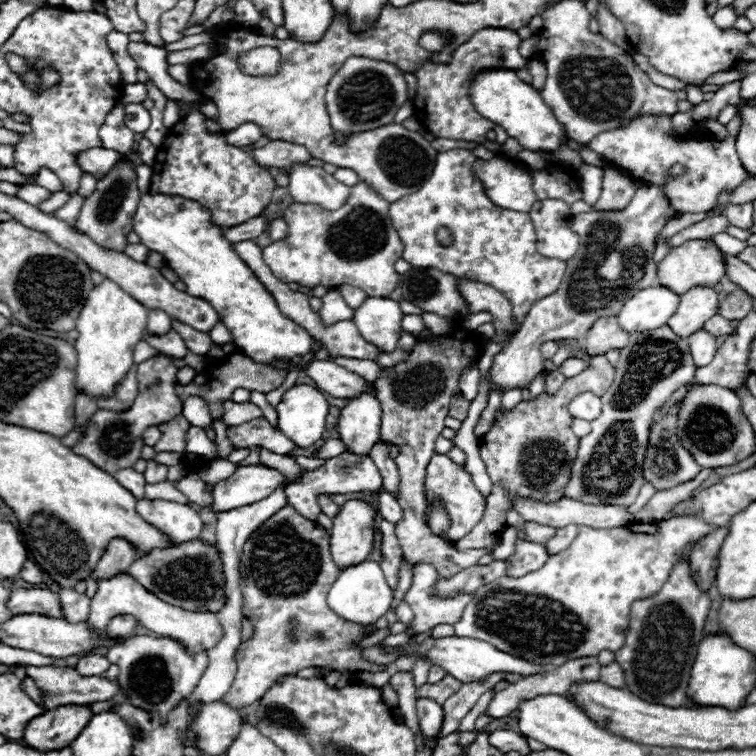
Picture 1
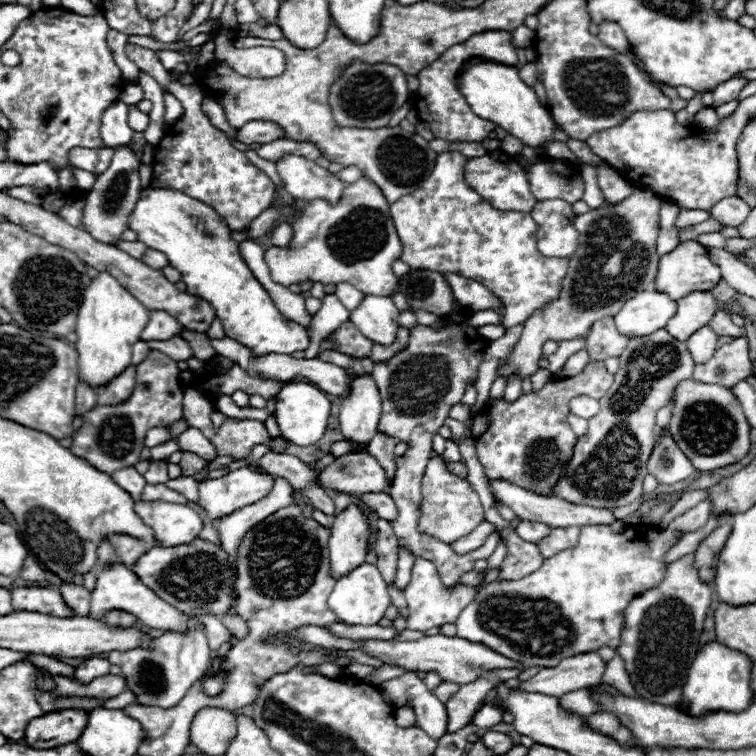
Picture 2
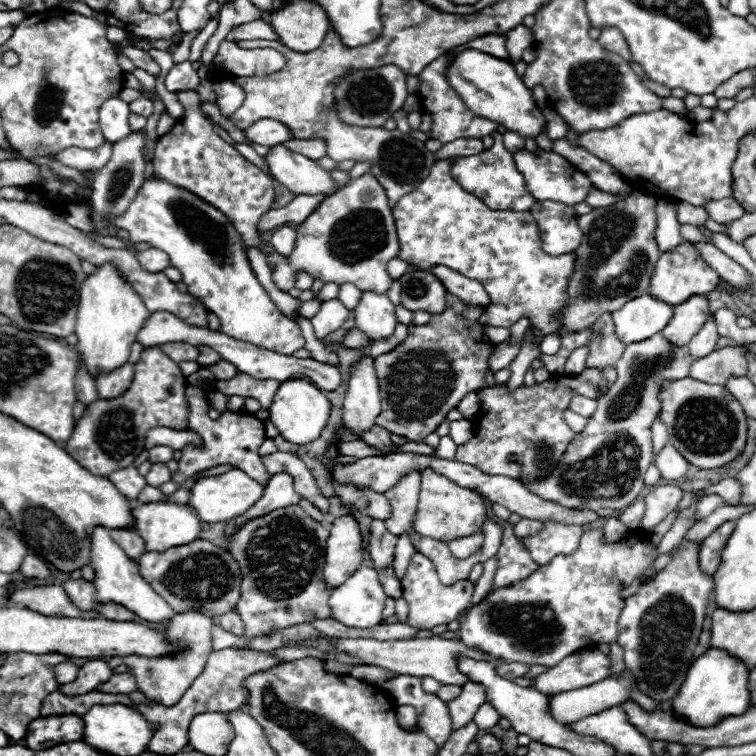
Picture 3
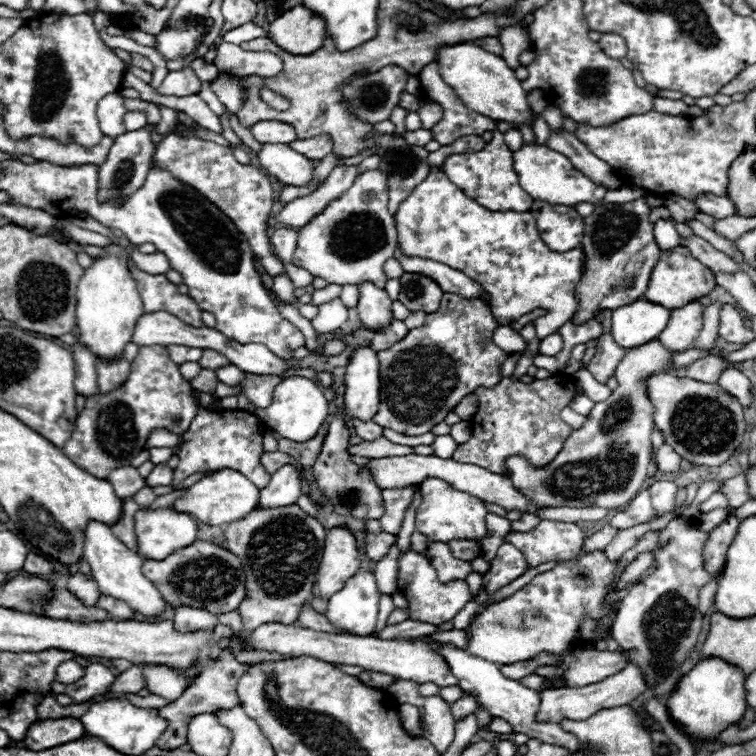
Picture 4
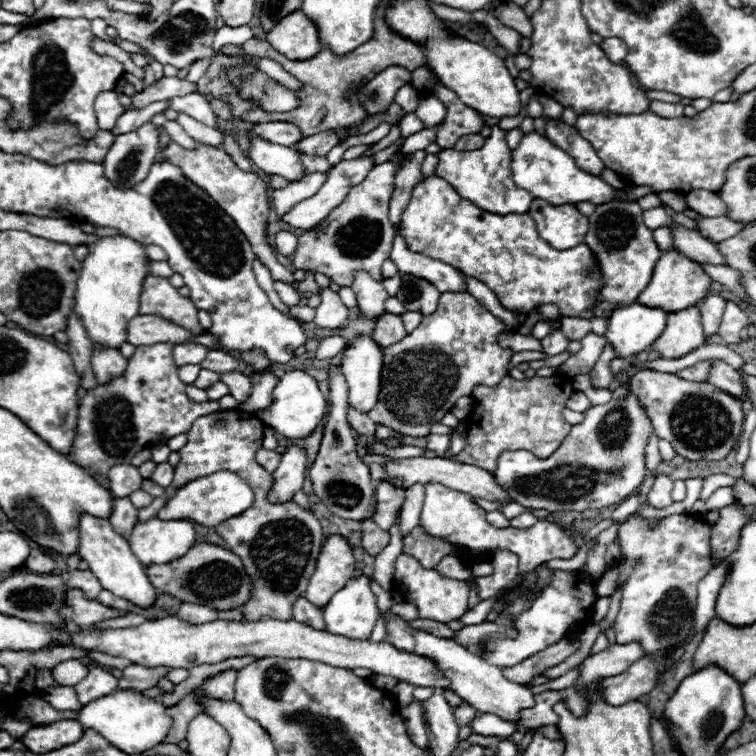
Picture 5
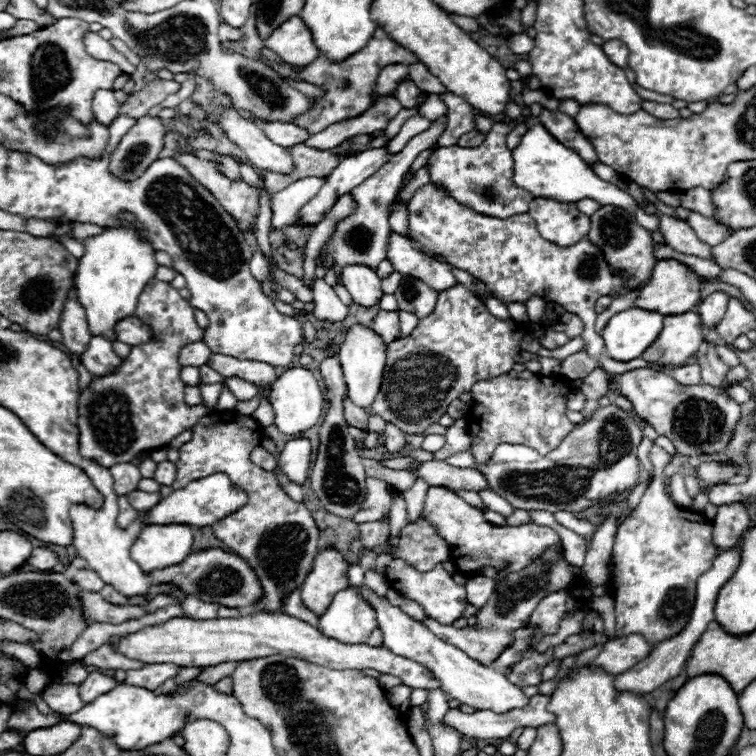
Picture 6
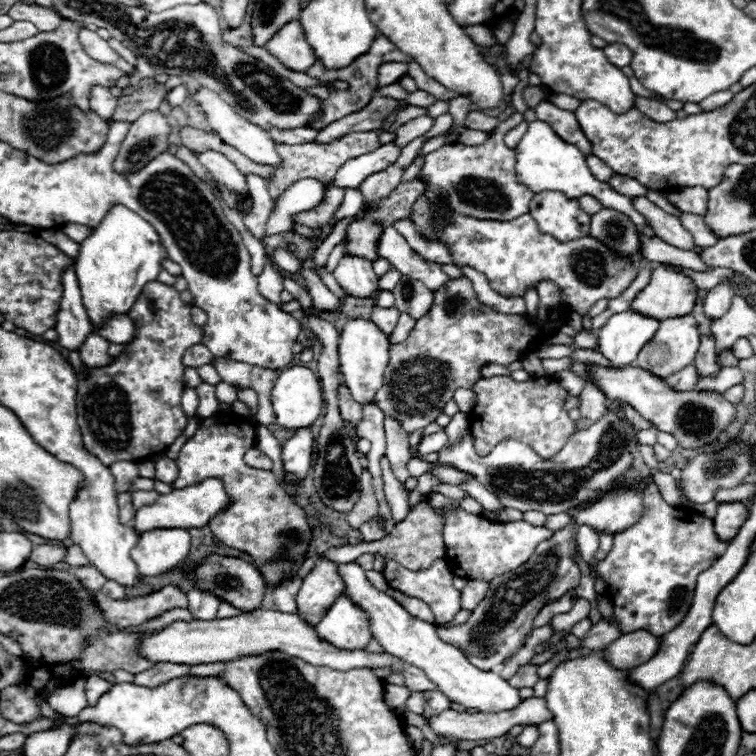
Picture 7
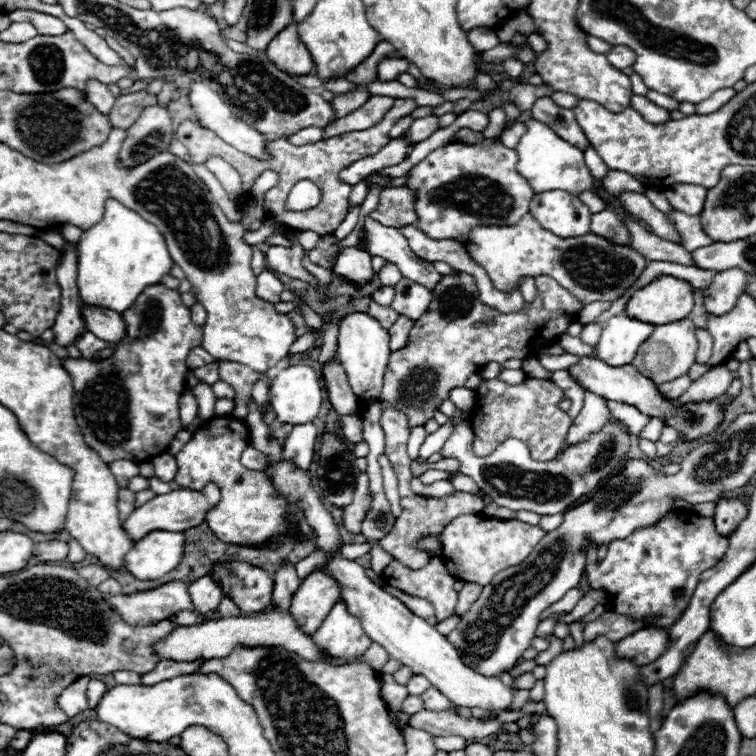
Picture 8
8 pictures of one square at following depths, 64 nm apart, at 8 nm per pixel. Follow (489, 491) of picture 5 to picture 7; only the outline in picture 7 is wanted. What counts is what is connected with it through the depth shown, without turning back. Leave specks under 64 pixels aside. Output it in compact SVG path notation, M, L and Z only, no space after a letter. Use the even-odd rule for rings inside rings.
M436 468L436 470L432 470L432 472L440 478L440 482L448 482L448 484L460 484L462 480L472 478L470 474L464 474L464 472L454 470L454 468Z

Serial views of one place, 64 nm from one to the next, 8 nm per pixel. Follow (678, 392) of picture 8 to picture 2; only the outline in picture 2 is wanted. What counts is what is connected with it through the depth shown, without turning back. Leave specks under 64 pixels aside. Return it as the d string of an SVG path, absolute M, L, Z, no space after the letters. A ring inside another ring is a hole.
M742 336L718 348L708 362L696 364L692 380L732 388L736 382L750 376L750 364L748 338Z

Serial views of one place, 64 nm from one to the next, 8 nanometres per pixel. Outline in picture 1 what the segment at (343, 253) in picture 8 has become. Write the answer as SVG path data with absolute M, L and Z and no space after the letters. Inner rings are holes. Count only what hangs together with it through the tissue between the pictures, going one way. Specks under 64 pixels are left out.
M368 296L354 310L354 322L360 334L380 350L394 350L402 332L402 310L398 302L380 296Z

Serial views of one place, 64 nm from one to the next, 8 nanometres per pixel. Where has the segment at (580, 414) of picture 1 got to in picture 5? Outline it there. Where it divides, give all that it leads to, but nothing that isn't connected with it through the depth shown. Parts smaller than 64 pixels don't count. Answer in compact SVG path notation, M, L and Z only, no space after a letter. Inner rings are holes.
M574 392L566 406L568 406L570 410L574 410L574 412L586 412L586 410L592 406L592 402L586 398L584 392Z

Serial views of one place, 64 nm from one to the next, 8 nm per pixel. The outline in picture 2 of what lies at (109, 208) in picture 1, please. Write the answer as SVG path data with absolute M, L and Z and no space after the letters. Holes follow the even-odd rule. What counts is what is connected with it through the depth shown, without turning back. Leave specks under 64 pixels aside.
M118 146L114 150L114 158L108 170L96 176L94 188L86 196L82 224L84 224L84 230L88 230L88 234L92 234L92 238L96 238L98 242L114 244L116 240L120 240L120 234L126 230L128 214L134 210L134 204L140 198L140 190L142 190L140 174L138 174L140 166L142 162L138 160L132 146Z

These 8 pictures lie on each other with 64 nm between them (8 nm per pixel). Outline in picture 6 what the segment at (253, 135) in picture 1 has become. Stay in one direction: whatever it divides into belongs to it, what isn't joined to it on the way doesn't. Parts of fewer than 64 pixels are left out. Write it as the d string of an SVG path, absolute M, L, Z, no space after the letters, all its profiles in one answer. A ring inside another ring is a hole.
M266 122L266 124L260 124L260 128L264 130L264 134L268 138L272 138L272 142L276 142L278 146L294 146L294 144L302 144L310 138L310 134L296 126L296 124L280 124L280 122Z

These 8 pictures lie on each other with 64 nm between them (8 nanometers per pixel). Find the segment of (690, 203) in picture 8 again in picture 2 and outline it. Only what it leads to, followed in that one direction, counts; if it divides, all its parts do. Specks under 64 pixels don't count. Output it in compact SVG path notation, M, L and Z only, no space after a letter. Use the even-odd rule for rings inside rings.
M732 196L716 202L716 206L712 206L712 210L708 212L712 218L722 222L724 226L738 226L746 220L746 216L750 214L750 208L740 198Z

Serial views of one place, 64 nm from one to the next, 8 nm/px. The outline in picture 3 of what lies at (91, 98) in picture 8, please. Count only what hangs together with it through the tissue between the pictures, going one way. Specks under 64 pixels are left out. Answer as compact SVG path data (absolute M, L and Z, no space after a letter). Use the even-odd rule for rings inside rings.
M110 98L100 106L100 130L108 142L114 144L132 132L128 126L128 114L128 104L122 98Z

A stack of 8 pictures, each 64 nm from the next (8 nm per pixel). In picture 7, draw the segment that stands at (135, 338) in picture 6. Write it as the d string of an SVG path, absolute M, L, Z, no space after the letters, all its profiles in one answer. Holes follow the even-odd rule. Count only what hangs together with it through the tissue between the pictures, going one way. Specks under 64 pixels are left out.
M126 314L110 316L102 326L94 328L94 332L112 344L128 344L134 340L134 326Z

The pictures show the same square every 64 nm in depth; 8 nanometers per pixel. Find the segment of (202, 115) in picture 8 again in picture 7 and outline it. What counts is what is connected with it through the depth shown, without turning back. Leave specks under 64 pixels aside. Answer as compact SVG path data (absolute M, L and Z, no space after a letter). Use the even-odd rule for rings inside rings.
M200 86L200 88L194 92L194 100L202 106L202 110L204 110L204 114L206 114L208 126L210 126L216 134L220 134L220 138L222 138L226 144L234 146L236 150L240 150L244 156L252 158L252 160L258 162L258 164L270 164L270 166L274 166L274 164L280 162L280 156L278 156L278 152L276 152L276 144L272 142L272 138L268 136L268 132L264 132L260 126L250 124L246 118L242 118L240 114L236 114L216 92L212 92L212 90Z

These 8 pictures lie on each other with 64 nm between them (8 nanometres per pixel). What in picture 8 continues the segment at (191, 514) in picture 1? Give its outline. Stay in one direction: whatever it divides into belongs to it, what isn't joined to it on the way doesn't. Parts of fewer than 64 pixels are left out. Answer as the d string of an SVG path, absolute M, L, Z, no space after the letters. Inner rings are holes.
M154 530L124 556L128 572L138 580L156 580L174 570L184 554L184 534Z

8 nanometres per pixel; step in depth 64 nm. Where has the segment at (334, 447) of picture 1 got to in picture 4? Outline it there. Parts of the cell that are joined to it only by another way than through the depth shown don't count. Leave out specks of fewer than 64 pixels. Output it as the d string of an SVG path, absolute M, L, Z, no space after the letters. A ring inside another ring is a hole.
M378 438L376 442L362 442L358 446L350 446L350 454L354 456L366 456L366 458L386 458L386 456L408 456L414 448L392 444L386 438Z

